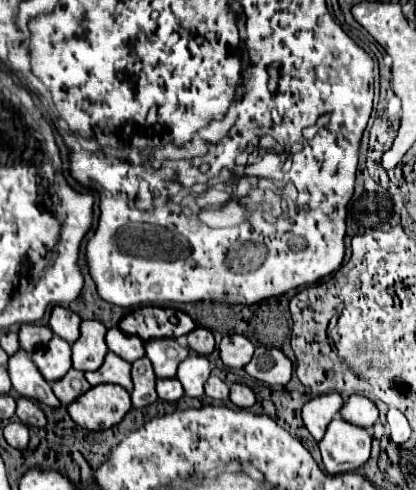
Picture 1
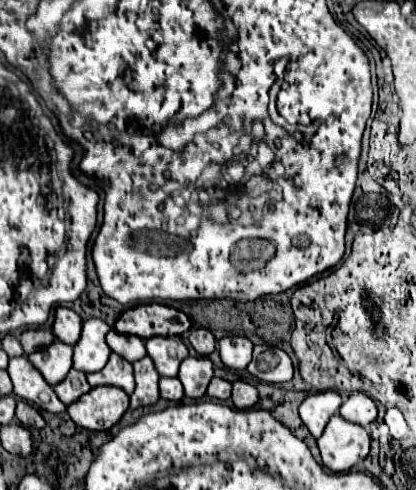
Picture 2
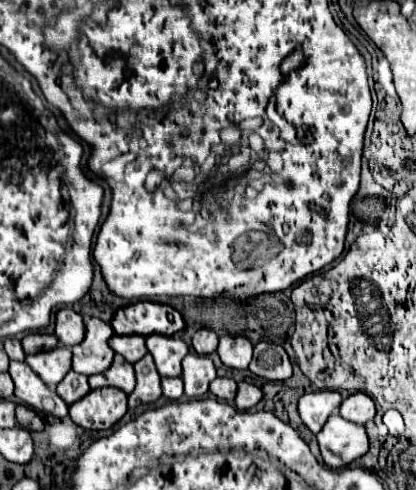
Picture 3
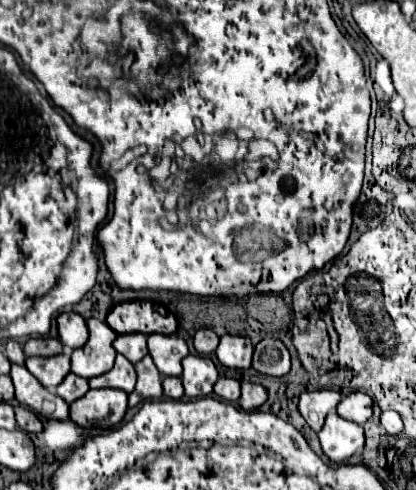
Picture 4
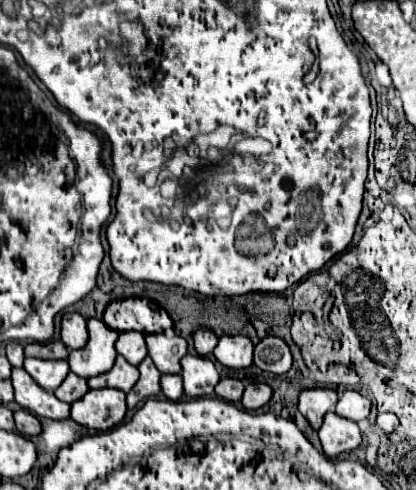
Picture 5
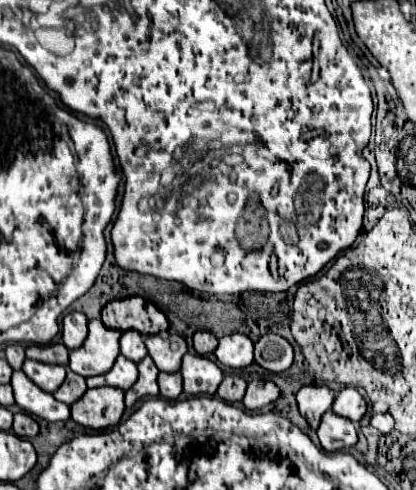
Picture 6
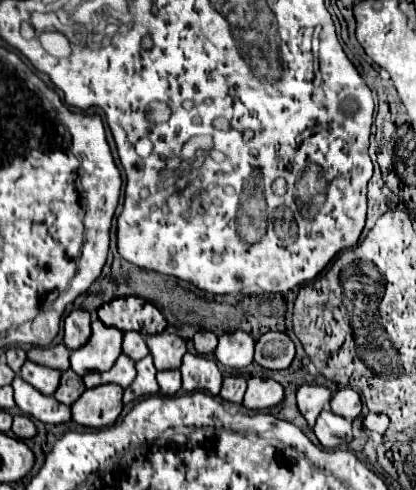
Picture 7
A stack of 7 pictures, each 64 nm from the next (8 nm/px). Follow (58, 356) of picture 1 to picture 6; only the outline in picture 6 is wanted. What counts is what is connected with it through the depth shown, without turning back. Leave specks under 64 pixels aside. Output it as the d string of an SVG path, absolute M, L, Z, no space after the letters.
M26 360L22 370L44 392L54 392L64 382L64 376L66 376L66 366L44 364L44 362L38 362L38 360Z

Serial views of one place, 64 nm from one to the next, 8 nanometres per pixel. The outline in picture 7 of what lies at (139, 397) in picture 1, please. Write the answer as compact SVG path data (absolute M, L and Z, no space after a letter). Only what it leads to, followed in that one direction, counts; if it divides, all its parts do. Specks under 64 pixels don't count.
M146 356L140 362L136 362L136 370L138 370L136 380L124 392L124 404L130 404L130 402L134 402L142 396L158 394L156 368L154 368L154 362L152 362L152 356Z

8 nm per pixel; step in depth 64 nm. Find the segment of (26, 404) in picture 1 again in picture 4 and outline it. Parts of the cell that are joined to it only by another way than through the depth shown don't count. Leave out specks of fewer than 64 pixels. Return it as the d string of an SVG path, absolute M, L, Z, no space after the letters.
M16 406L16 422L18 428L24 432L42 432L42 420L28 408L24 406Z

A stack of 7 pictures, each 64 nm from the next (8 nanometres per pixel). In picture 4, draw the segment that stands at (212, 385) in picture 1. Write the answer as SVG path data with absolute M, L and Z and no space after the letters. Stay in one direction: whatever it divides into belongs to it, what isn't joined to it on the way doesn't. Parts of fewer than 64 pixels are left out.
M218 378L214 384L214 394L228 402L236 402L240 398L240 382L234 378Z

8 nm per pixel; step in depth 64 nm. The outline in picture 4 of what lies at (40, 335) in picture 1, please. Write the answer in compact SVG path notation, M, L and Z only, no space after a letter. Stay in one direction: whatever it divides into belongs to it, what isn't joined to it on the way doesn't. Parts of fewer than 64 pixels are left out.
M40 336L40 338L30 338L24 342L26 356L54 356L60 352L62 352L62 342L58 338Z

